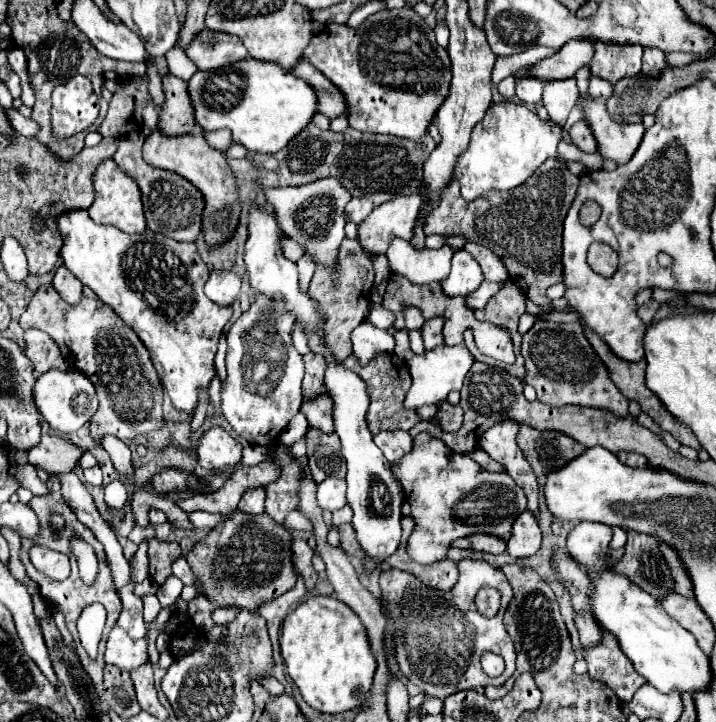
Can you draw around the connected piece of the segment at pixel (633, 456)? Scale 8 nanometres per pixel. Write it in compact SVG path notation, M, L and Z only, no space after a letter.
M618 452L616 454L624 464L628 464L628 466L646 466L648 464L648 460L644 460L646 456L640 456L640 454L636 454L636 452Z

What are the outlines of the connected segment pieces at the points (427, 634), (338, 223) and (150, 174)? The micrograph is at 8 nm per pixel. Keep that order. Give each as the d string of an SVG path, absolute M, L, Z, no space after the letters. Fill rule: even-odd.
M460 560L458 562L458 570L460 570L460 578L456 582L456 586L450 592L438 592L432 588L424 588L420 584L420 580L416 580L412 574L402 572L402 570L384 570L380 574L380 586L382 586L382 604L386 608L386 612L394 618L396 622L396 666L398 672L404 674L412 684L416 684L426 696L436 696L440 700L444 700L446 696L458 692L458 690L468 690L468 688L478 688L478 686L502 686L514 672L514 660L516 660L516 652L514 652L514 644L512 638L508 636L508 632L504 630L502 624L502 616L504 610L508 606L508 602L512 600L512 588L504 576L504 572L500 568L494 568L490 562L484 560ZM480 588L496 588L502 594L502 606L498 610L498 614L494 618L484 618L478 608L476 608L476 594ZM482 652L494 652L500 654L506 660L506 670L502 676L498 678L490 678L488 674L482 672L480 666L480 654Z
M324 178L304 186L290 188L266 188L264 190L268 204L274 208L284 232L306 246L306 252L314 256L314 262L336 266L336 252L340 242L344 240L344 204L348 204L350 194L338 180Z
M134 130L120 138L120 146L114 154L116 164L132 176L142 190L144 200L144 216L146 224L152 232L160 232L174 240L182 242L196 242L198 234L202 232L202 212L204 212L204 196L200 190L188 182L184 176L176 172L168 172L162 168L154 168L142 160L142 146L138 144L138 136L144 136L140 130Z

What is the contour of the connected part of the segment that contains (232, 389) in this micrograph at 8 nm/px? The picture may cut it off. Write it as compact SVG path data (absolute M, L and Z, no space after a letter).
M256 296L256 302L244 312L228 330L228 352L226 352L226 380L222 384L222 414L234 428L234 432L254 446L274 448L282 430L288 426L292 416L300 410L302 404L302 376L304 362L302 356L294 350L290 332L292 332L292 316L280 308L280 304Z

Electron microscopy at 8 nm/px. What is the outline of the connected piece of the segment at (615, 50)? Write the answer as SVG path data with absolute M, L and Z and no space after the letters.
M606 44L606 48L596 48L596 54L590 62L594 76L608 82L616 82L624 76L634 76L640 72L642 46L640 44Z

